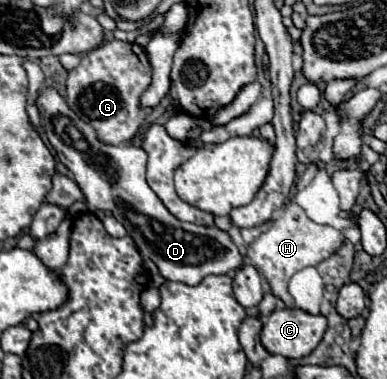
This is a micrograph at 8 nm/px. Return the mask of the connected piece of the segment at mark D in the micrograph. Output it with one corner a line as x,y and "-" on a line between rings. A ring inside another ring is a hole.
55,88
39,90
37,106
43,114
43,128
59,160
71,170
87,198
89,210
109,210
129,232
137,250
155,262
165,280
197,286
209,274
229,274
243,266
243,256
227,232
217,226
199,226
177,220
149,188
145,180
147,154
131,144
103,144
93,126
85,124
57,94

